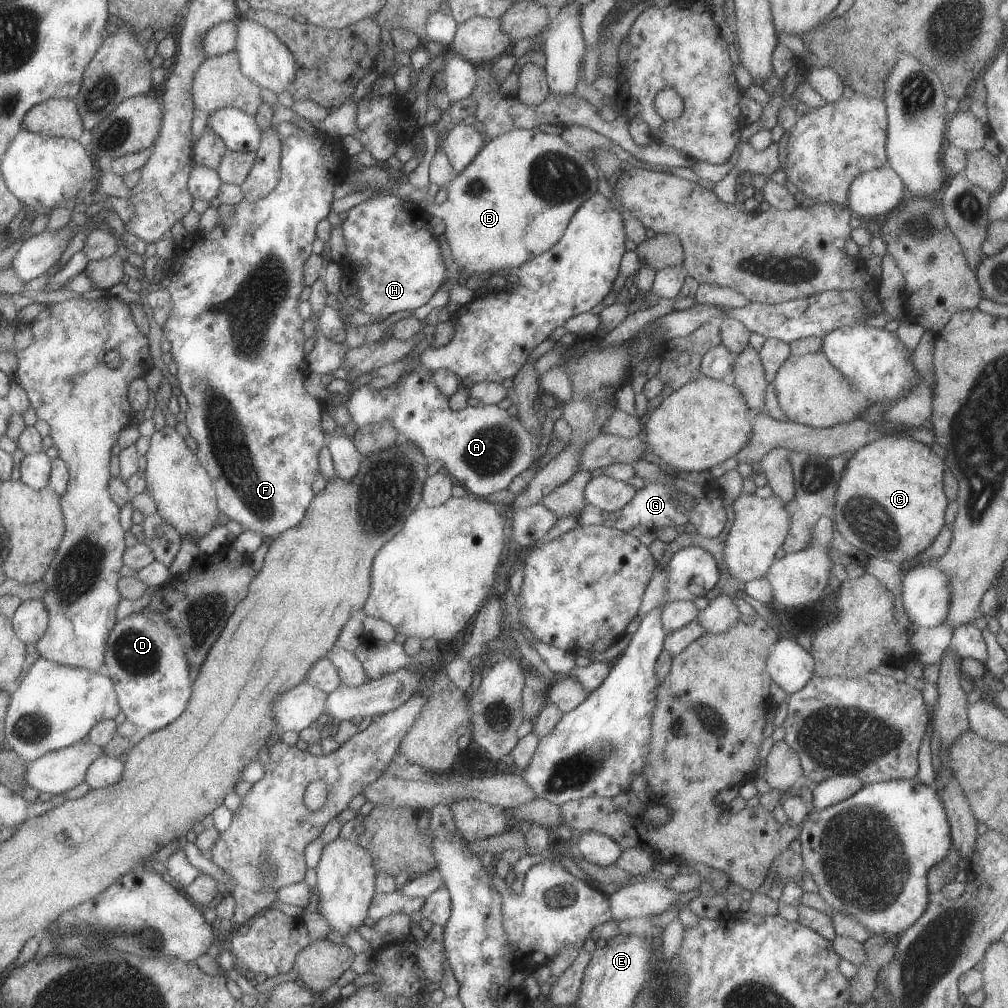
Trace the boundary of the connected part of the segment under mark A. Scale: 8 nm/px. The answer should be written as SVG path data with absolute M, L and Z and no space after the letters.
M418 363L413 364L409 373L401 374L393 386L387 384L387 388L377 392L368 384L359 387L348 397L344 407L357 427L389 419L399 436L416 445L429 461L441 462L441 469L454 483L482 499L507 489L518 474L525 475L548 445L541 429L531 433L522 426L517 415L509 416L496 405L479 404L474 408L467 405L459 411L451 410L448 399L434 386L432 374Z

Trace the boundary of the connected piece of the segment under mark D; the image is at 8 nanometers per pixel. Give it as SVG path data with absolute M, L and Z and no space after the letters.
M144 608L138 614L119 620L109 632L104 653L103 672L111 680L120 712L134 726L144 726L150 732L164 728L174 722L185 711L187 698L192 690L187 665L180 640L170 623L160 614Z

